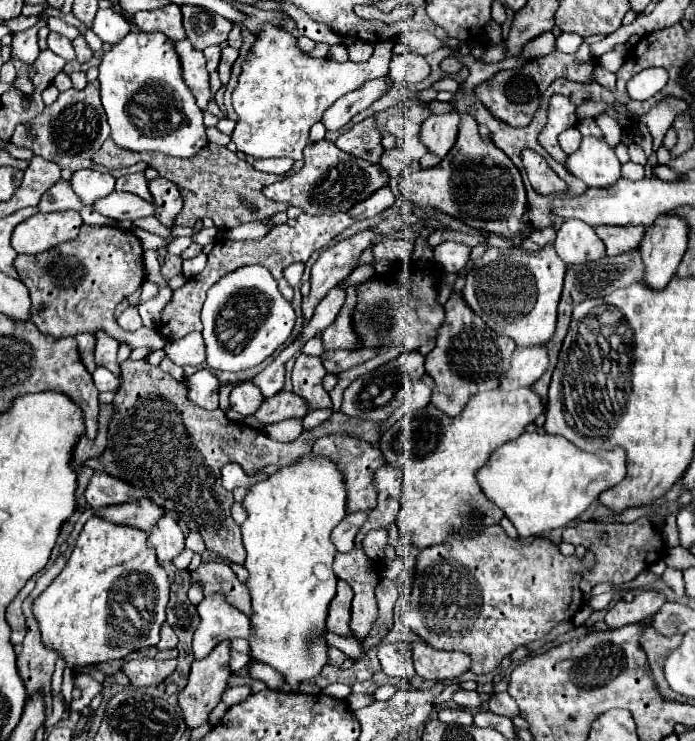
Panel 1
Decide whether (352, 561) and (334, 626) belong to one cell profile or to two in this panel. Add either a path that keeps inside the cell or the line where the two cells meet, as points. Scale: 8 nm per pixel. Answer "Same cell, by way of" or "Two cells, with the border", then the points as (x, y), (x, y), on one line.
Two cells, with the border (338, 580), (344, 580), (345, 582), (347, 582), (347, 584), (351, 586), (354, 592), (350, 621), (350, 627), (353, 631), (354, 637)

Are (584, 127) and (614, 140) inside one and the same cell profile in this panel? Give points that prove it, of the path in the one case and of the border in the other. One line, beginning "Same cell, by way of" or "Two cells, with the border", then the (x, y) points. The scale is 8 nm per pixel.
Two cells, with the border (595, 118), (597, 126), (599, 126), (599, 128), (601, 128), (601, 130), (603, 131), (604, 139)

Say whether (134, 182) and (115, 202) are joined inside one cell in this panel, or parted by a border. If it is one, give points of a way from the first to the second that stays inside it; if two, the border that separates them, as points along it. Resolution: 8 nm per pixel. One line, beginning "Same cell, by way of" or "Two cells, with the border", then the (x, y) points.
Two cells, with the border (116, 191), (136, 194), (137, 196), (139, 196), (139, 198), (143, 198), (143, 200), (152, 201)

